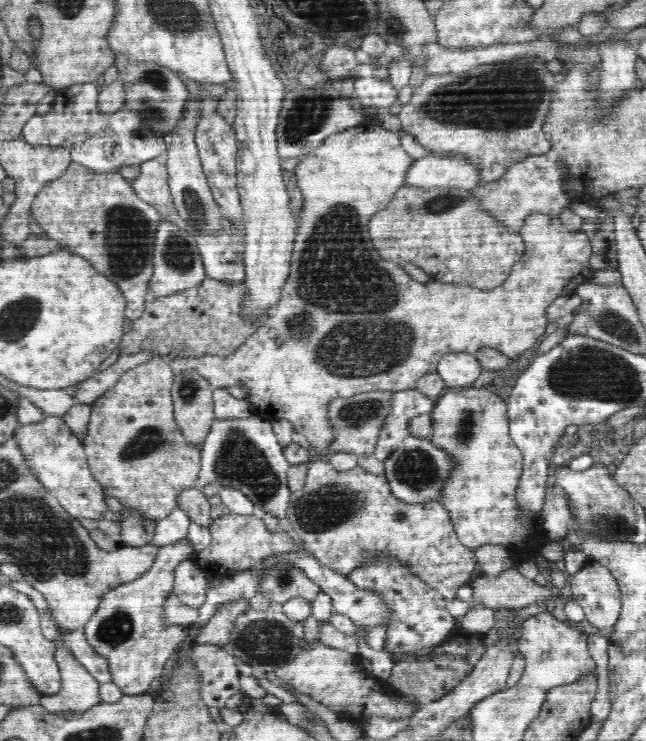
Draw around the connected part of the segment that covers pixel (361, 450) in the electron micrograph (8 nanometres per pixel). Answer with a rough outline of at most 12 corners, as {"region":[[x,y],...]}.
{"region":[[394,393],[334,398],[330,452],[358,455],[357,466],[385,476],[374,455]]}

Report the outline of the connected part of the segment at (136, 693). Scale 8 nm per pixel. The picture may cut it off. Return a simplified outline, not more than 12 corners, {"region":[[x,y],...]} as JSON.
{"region":[[187,536],[107,593],[83,629],[125,696],[148,693],[187,628],[162,628]]}

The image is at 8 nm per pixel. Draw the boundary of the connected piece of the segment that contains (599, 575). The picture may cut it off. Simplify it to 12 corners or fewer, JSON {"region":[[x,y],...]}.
{"region":[[588,559],[566,596],[599,630],[614,628],[622,595],[610,570]]}

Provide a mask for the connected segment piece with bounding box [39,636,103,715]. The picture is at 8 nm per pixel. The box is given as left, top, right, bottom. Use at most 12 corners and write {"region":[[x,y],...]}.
{"region":[[60,636],[61,689],[39,705],[56,714],[103,704],[100,683]]}

